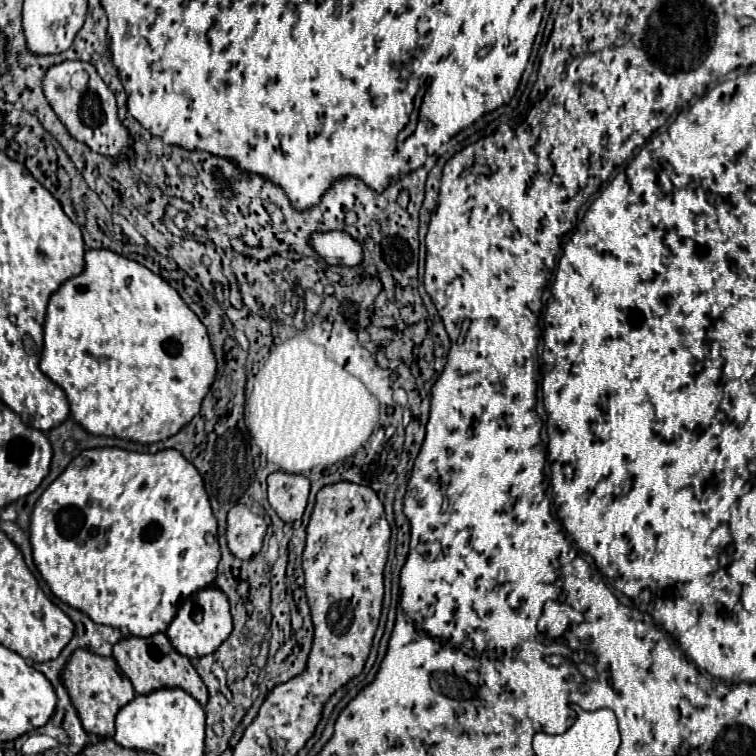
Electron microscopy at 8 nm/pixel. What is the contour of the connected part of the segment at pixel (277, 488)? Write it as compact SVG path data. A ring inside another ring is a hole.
M273 472L267 478L269 504L283 522L295 522L303 516L309 500L309 480L299 474Z

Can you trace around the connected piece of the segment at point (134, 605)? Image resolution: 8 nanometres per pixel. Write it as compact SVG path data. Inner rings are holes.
M93 448L83 450L67 468L65 472L41 494L41 498L35 502L35 508L31 512L31 528L29 538L33 546L33 560L37 564L37 570L41 572L43 580L49 584L51 592L65 604L69 604L75 610L85 612L93 622L123 628L131 636L149 638L157 632L165 632L181 608L181 604L195 592L207 588L217 578L217 564L221 560L219 542L217 542L217 520L211 512L211 504L203 486L203 478L199 476L197 468L189 464L177 450L163 450L159 454L137 454L127 452L121 448ZM105 540L105 548L99 548L99 542Z

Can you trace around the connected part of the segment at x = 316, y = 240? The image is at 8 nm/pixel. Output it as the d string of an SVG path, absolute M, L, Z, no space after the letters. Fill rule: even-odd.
M344 230L314 232L311 235L311 246L329 264L355 266L363 258L361 243Z

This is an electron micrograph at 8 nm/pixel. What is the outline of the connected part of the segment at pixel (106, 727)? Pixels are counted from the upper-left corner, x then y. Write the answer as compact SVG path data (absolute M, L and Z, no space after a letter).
M75 650L63 670L63 684L81 718L85 732L99 738L113 738L117 712L135 698L129 678L121 672L113 658L101 658L91 650Z

